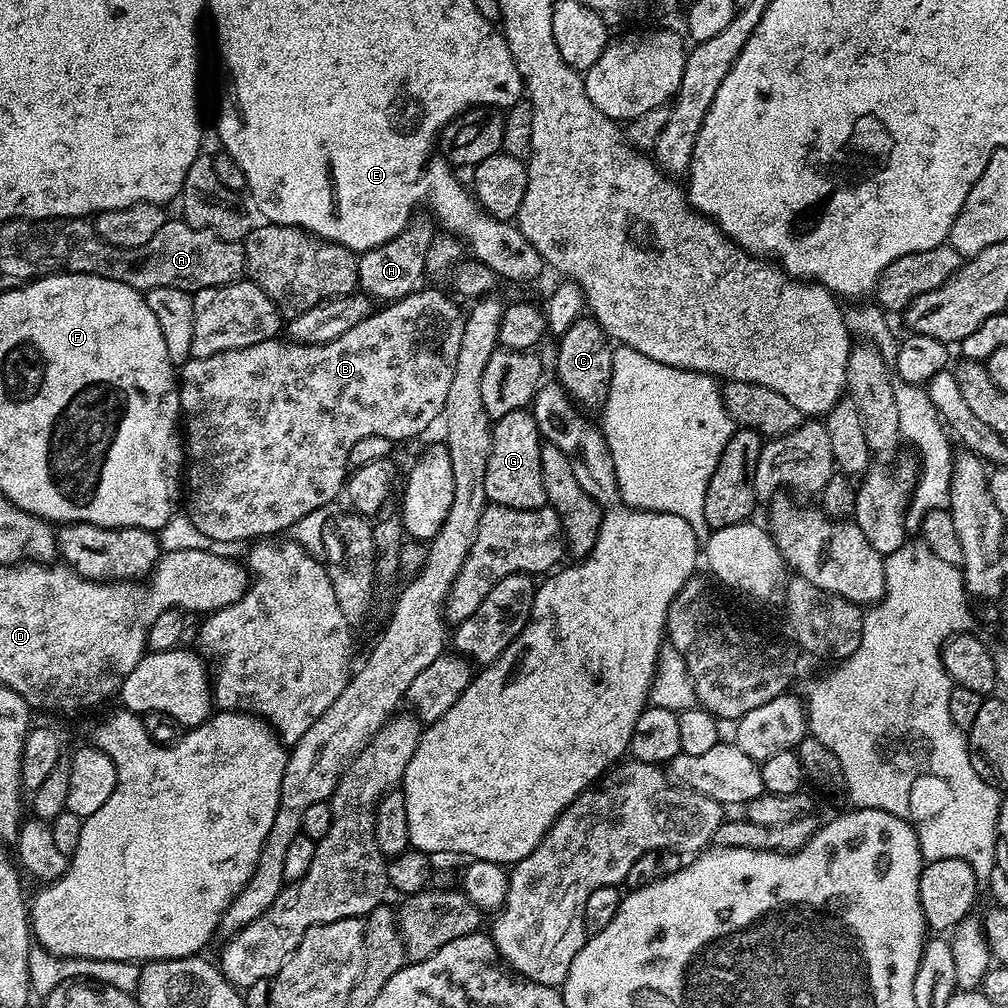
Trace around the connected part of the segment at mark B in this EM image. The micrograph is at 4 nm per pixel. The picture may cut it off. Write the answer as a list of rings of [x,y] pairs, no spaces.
[[[424,288],[411,292],[408,296],[403,296],[395,302],[388,302],[383,305],[381,310],[373,311],[371,316],[366,317],[362,322],[358,322],[358,326],[354,326],[350,330],[346,330],[346,334],[342,334],[342,338],[334,338],[334,342],[329,344],[293,344],[284,338],[275,340],[267,340],[266,342],[258,342],[254,346],[246,346],[238,350],[230,350],[222,354],[214,354],[210,358],[190,358],[178,372],[178,383],[180,386],[180,414],[182,417],[182,436],[186,441],[186,504],[188,500],[188,508],[186,514],[190,518],[190,522],[194,522],[194,526],[198,526],[198,530],[202,530],[202,534],[214,538],[218,542],[256,542],[261,538],[272,538],[277,534],[287,533],[298,522],[298,518],[306,518],[306,514],[310,514],[310,510],[318,510],[319,508],[328,508],[331,500],[336,495],[341,495],[342,489],[345,487],[350,471],[348,467],[348,455],[354,446],[354,442],[359,442],[361,438],[370,438],[371,436],[381,436],[382,438],[390,438],[394,442],[400,440],[412,440],[415,436],[420,436],[432,423],[439,421],[444,415],[444,407],[446,406],[446,394],[450,391],[450,382],[454,378],[454,366],[458,362],[458,346],[462,346],[462,330],[464,329],[465,313],[460,312],[460,308],[447,296],[438,289]]]

